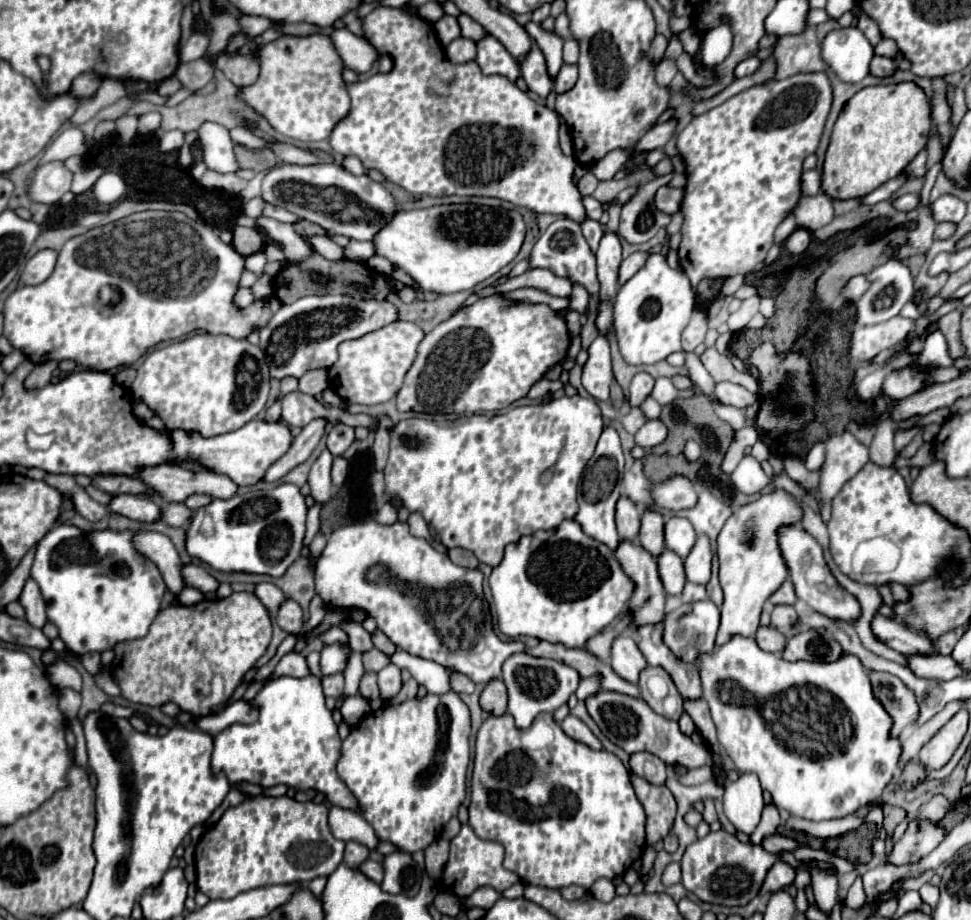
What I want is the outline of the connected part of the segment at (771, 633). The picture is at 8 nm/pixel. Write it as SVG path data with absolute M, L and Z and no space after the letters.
M761 626L759 630L757 630L757 634L755 634L755 640L757 640L757 644L763 648L763 650L767 650L767 652L777 652L777 654L781 654L783 652L783 648L785 648L785 644L787 644L787 640L785 640L785 636L779 632L779 630L775 630L773 626Z

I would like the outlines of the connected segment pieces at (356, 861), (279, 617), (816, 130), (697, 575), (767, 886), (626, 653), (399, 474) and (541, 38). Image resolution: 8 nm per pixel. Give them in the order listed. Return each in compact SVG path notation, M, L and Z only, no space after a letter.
M347 842L345 844L345 856L343 856L343 862L349 866L349 868L357 868L361 862L365 862L369 858L369 848L359 844L359 842Z
M287 598L287 600L277 608L275 620L277 620L277 624L279 624L285 632L289 632L289 634L297 634L297 632L301 630L301 626L303 626L301 616L303 616L301 606L299 606L295 600Z
M815 72L815 74L795 74L789 76L785 80L771 80L767 84L759 84L753 86L749 90L739 92L737 96L729 98L727 102L723 102L721 106L695 116L685 128L683 132L677 136L677 150L685 162L685 176L687 176L687 184L685 184L685 194L683 194L683 202L681 202L681 214L683 214L683 226L681 226L681 246L679 246L679 262L685 268L685 274L689 276L693 288L703 280L703 278L729 278L735 274L747 274L751 272L755 266L759 266L765 256L767 250L773 246L773 232L775 228L785 220L787 214L793 212L793 208L797 206L799 198L801 198L801 172L803 172L803 160L813 154L819 146L821 134L823 134L823 126L827 120L831 108L831 84L825 72Z
M699 536L691 554L685 558L685 574L689 582L707 584L711 578L711 544L707 536Z
M777 862L767 874L763 888L761 888L761 894L771 894L777 890L783 890L793 882L795 882L795 870L785 862Z
M623 634L615 638L611 648L611 668L631 684L639 682L639 672L647 668L647 660L631 636Z
M561 396L545 404L533 404L533 406L519 406L513 408L507 414L495 414L495 416L465 416L457 420L445 420L445 422L433 422L433 420L421 420L421 418L409 418L399 424L395 424L391 432L391 454L385 466L385 502L391 502L393 496L403 502L403 506L409 512L419 512L437 532L439 540L447 548L465 548L471 550L481 564L487 564L491 568L499 566L503 560L503 552L507 544L517 544L521 536L529 536L537 530L555 530L563 520L571 520L575 516L577 508L577 490L581 482L581 474L589 462L589 458L595 452L597 440L603 432L605 424L601 418L601 410L597 406L597 400L593 398L583 398L583 396Z
M527 22L523 28L527 28L527 34L535 40L535 44L541 48L545 60L547 60L547 74L551 76L551 80L555 80L559 68L563 66L561 60L561 48L563 48L563 40L561 36L557 36L555 32L545 32L541 30L535 22Z

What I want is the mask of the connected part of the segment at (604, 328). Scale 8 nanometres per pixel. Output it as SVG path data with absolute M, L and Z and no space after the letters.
M605 232L597 250L597 276L601 282L601 306L597 316L597 328L605 336L613 326L613 300L619 290L617 274L621 264L621 238L617 232Z

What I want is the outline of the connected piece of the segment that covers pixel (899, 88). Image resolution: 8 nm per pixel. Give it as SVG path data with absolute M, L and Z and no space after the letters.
M915 82L879 84L859 90L839 114L823 166L823 192L831 198L861 198L899 176L925 148L931 130L931 106Z

